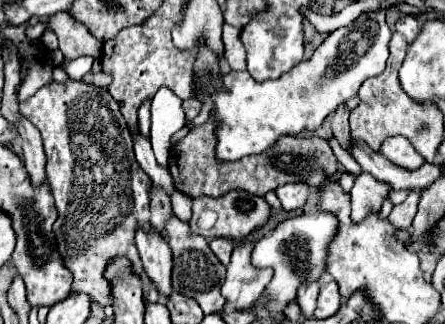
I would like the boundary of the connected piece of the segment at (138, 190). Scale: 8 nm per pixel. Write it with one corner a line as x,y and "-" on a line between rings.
68,80
64,84
52,82
42,86
34,96
20,102
20,112
26,120
30,120
42,134
44,150
46,150
46,182
52,190
58,208
58,220
54,222
54,234
58,242
58,254
64,266
72,272
74,284
72,292
88,294
100,308
112,306
112,284
104,276
108,264
120,256
126,256
132,262
132,272
136,276
144,274
134,234
138,228
152,230
150,226
150,190
152,180
134,156
132,134
124,122
120,112
120,104
108,94
106,88
90,86
86,82

